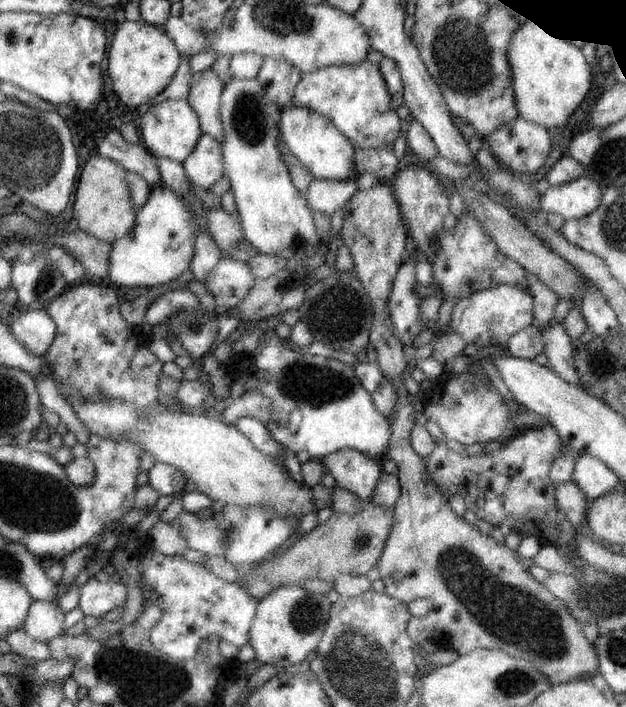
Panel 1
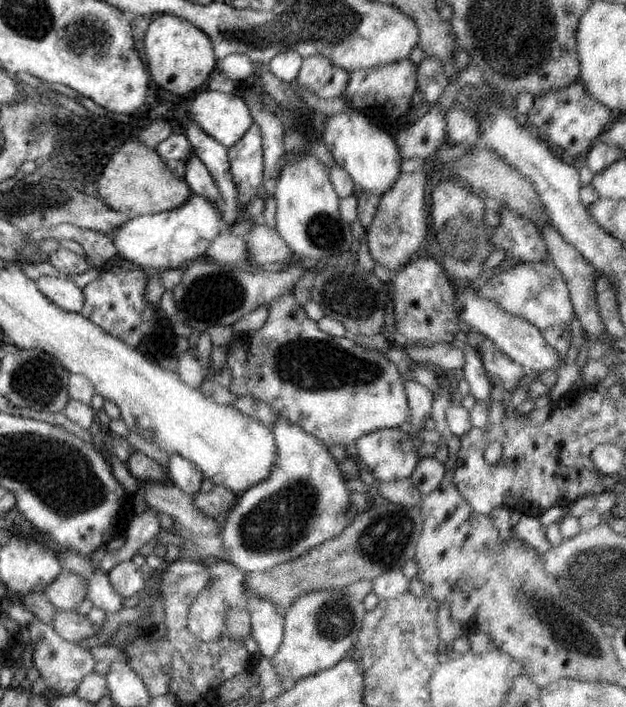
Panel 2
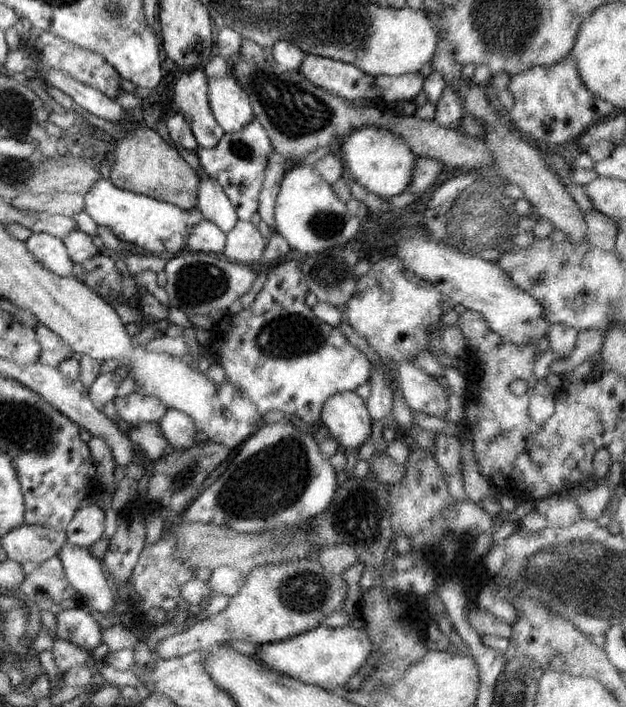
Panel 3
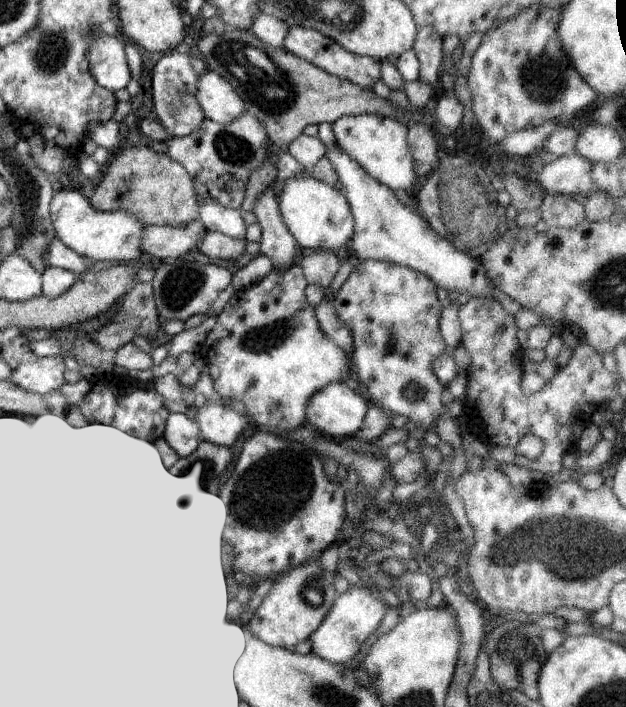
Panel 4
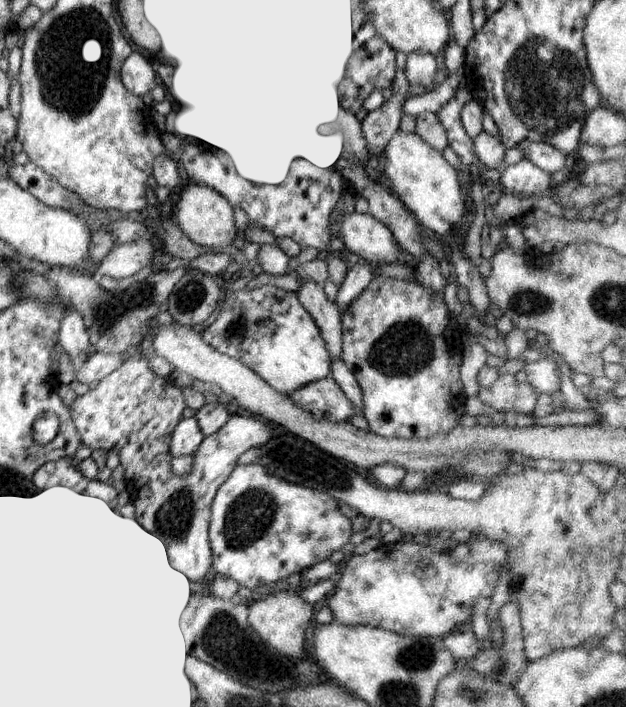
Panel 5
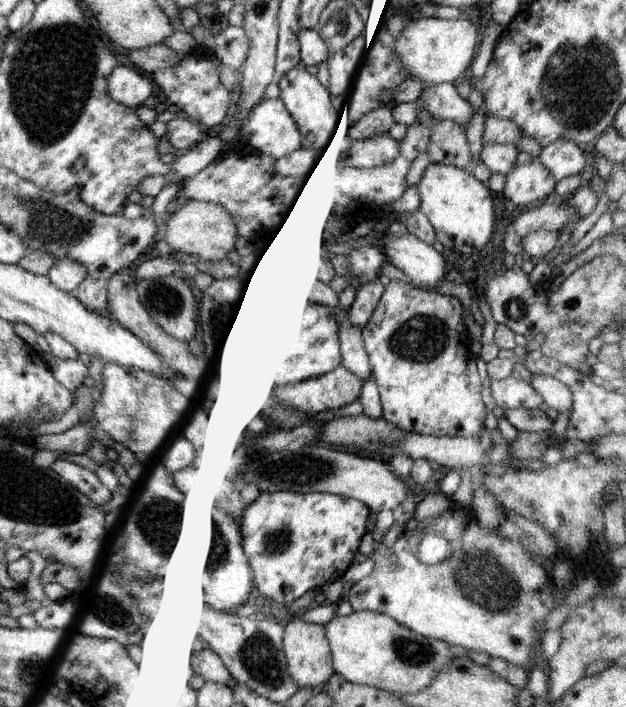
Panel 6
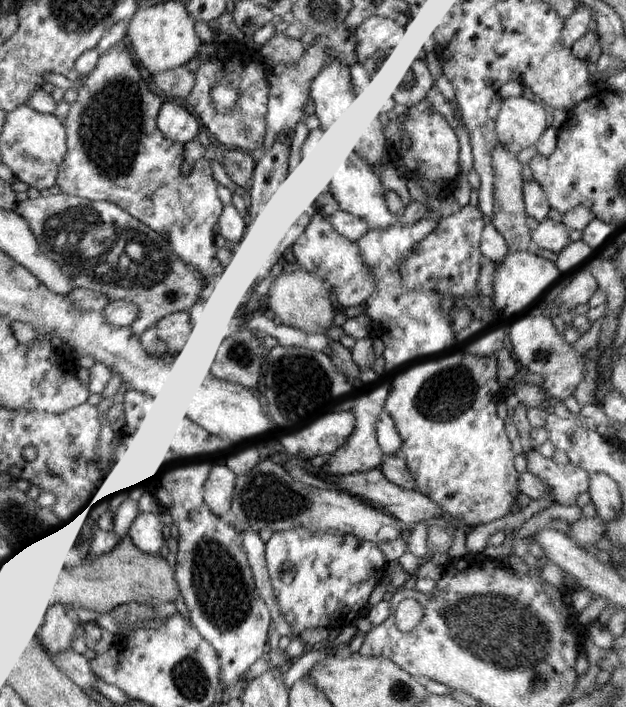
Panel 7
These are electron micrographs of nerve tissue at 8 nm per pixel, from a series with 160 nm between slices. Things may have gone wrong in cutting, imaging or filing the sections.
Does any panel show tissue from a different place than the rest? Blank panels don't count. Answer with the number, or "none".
none

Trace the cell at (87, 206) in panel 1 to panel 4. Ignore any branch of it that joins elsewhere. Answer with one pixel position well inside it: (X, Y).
(160, 192)

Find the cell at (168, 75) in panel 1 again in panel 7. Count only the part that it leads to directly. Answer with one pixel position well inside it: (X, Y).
(164, 36)

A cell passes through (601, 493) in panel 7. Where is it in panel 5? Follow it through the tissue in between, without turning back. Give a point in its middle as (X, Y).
(543, 374)

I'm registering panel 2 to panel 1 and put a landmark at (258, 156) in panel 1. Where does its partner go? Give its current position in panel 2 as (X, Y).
(292, 142)

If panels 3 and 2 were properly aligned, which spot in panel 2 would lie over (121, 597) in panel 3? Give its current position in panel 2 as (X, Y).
(165, 643)

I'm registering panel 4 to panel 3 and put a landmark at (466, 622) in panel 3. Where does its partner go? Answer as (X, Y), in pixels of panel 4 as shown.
(465, 583)

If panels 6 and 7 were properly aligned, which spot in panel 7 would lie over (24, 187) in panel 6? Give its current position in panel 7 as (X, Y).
(92, 217)

